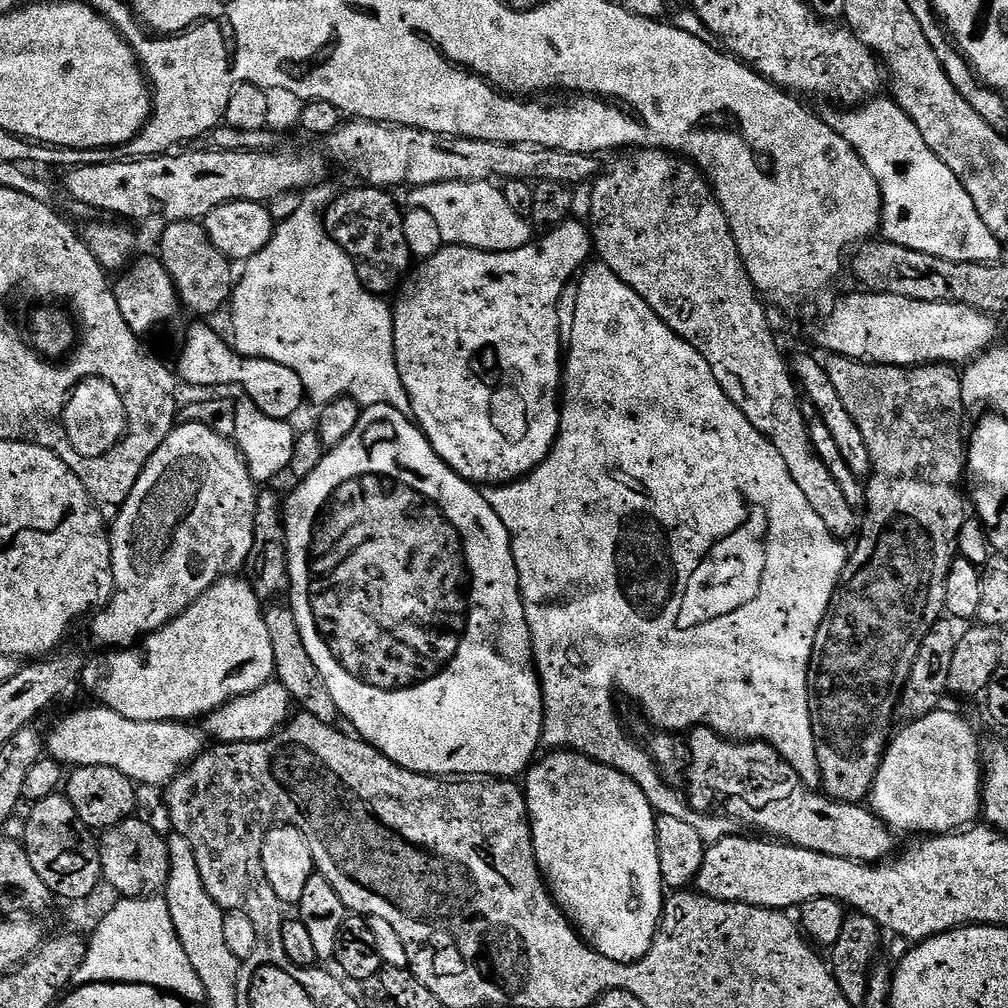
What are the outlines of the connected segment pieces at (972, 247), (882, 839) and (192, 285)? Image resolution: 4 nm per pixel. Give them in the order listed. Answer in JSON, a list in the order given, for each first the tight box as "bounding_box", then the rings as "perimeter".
[{"bounding_box":[823,98,1002,264],"perimeter":[[[872,98],[867,102],[853,107],[851,110],[832,110],[836,112],[824,112],[823,120],[829,124],[834,131],[842,138],[846,138],[846,142],[850,142],[850,146],[858,154],[858,158],[862,158],[862,162],[866,162],[866,170],[870,170],[870,174],[874,174],[874,182],[878,182],[880,193],[882,194],[882,202],[884,203],[884,214],[882,217],[882,236],[883,239],[889,240],[891,244],[898,246],[906,246],[910,250],[918,250],[926,254],[934,254],[938,258],[946,258],[950,262],[974,262],[975,264],[994,264],[1001,259],[1000,249],[1002,243],[999,238],[990,232],[989,227],[982,218],[979,217],[978,210],[975,209],[974,201],[970,198],[970,194],[963,188],[962,182],[955,177],[955,174],[926,146],[926,142],[922,140],[922,134],[919,133],[918,126],[914,124],[910,117],[908,117],[903,110],[896,104],[892,98],[887,100],[876,100],[880,98]]]},{"bounding_box":[750,790,898,864],"perimeter":[[[799,790],[791,794],[790,798],[783,799],[782,802],[773,802],[762,809],[753,811],[750,817],[754,827],[761,828],[764,831],[761,833],[777,841],[787,842],[796,848],[814,850],[818,854],[830,854],[838,858],[856,860],[859,864],[879,864],[897,851],[896,839],[898,838],[895,831],[869,807],[863,803],[846,804],[843,800],[833,800],[831,796],[820,790]]]},{"bounding_box":[158,220,234,318],"perimeter":[[[173,220],[167,225],[168,229],[160,236],[160,251],[158,257],[169,272],[170,278],[176,287],[179,303],[197,312],[197,317],[208,318],[211,312],[216,312],[220,307],[227,305],[232,299],[234,287],[234,272],[232,276],[233,261],[227,260],[210,242],[203,223],[195,220]]]}]

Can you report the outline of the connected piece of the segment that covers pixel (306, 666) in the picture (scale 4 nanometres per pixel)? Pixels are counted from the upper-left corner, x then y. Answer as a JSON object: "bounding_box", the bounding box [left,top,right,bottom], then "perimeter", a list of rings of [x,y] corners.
{"bounding_box":[265,603,338,725],"perimeter":[[[287,603],[269,607],[265,613],[266,624],[270,626],[270,642],[274,642],[274,662],[276,663],[275,679],[292,696],[293,701],[303,711],[322,722],[335,725],[338,713],[334,706],[334,698],[330,698],[330,690],[326,690],[326,682],[322,682],[322,674],[318,674],[318,666],[306,651],[302,643],[302,633],[298,630],[298,618],[294,618],[291,607]]]}

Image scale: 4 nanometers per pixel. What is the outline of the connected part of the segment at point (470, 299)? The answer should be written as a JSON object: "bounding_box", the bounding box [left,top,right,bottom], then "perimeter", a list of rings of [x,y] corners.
{"bounding_box":[392,218,593,486],"perimeter":[[[569,218],[564,223],[545,231],[540,241],[524,244],[520,248],[515,248],[509,252],[487,252],[486,250],[478,250],[477,248],[467,248],[466,246],[458,246],[450,244],[438,250],[438,254],[434,254],[429,260],[421,260],[407,273],[406,279],[399,285],[398,291],[395,293],[396,302],[392,308],[392,321],[394,322],[394,350],[396,351],[396,361],[398,362],[398,374],[402,378],[402,386],[406,386],[406,394],[412,403],[410,413],[411,419],[417,428],[424,433],[424,437],[430,442],[430,446],[438,453],[444,461],[456,471],[463,480],[467,480],[477,486],[495,486],[497,484],[510,484],[514,480],[519,480],[522,476],[527,476],[529,472],[533,472],[543,460],[552,453],[552,447],[556,444],[556,435],[560,432],[560,409],[562,407],[562,343],[559,336],[558,322],[558,302],[562,295],[562,290],[570,281],[589,263],[588,255],[593,255],[592,233],[589,225],[584,224],[575,218]]]}

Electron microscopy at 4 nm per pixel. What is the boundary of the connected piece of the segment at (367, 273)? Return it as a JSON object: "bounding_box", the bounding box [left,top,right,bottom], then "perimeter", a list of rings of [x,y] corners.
{"bounding_box":[323,186,414,298],"perimeter":[[[359,186],[352,188],[335,197],[323,213],[324,226],[329,236],[338,246],[350,256],[356,264],[356,272],[360,275],[362,283],[374,295],[381,298],[387,297],[405,279],[406,273],[413,267],[414,257],[410,246],[406,246],[406,234],[404,233],[404,212],[396,205],[396,200],[391,191],[374,188],[371,186]]]}

